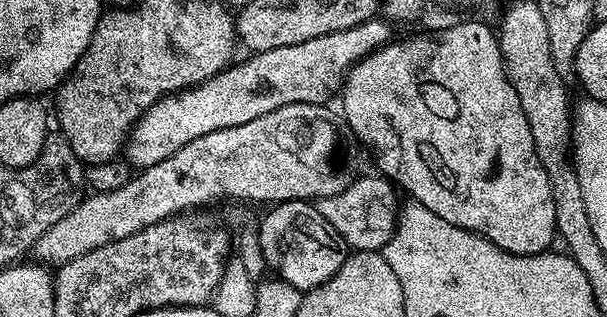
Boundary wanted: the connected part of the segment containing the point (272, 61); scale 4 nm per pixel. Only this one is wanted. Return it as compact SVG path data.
M373 19L358 23L346 31L334 31L330 35L318 35L318 39L306 39L306 43L294 43L294 47L274 47L274 51L252 53L245 61L237 60L200 85L192 85L173 96L158 99L138 118L126 138L126 157L128 153L129 163L136 165L137 170L149 169L154 167L154 163L162 163L162 159L170 159L170 155L174 155L174 151L180 150L181 147L186 147L186 143L194 143L194 139L210 135L210 131L250 123L250 119L258 119L258 115L270 115L270 111L278 111L278 107L294 103L328 105L331 97L341 92L344 78L349 71L363 57L393 40L394 33L391 28L393 26L387 20Z

